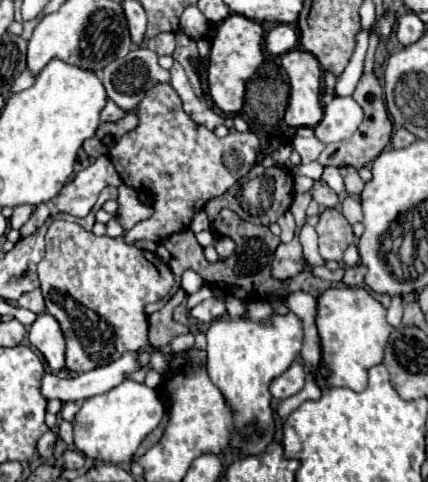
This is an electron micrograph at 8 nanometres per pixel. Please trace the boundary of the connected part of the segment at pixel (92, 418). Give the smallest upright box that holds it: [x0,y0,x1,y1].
[72,380,164,464]

